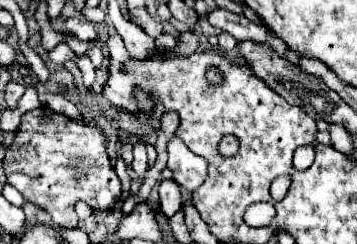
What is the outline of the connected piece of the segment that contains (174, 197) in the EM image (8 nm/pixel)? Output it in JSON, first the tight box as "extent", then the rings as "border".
{"extent":[159,179,183,217],"border":[[[163,179],[159,185],[159,203],[161,203],[161,211],[171,217],[177,211],[183,209],[183,195],[179,185],[173,179]]]}

